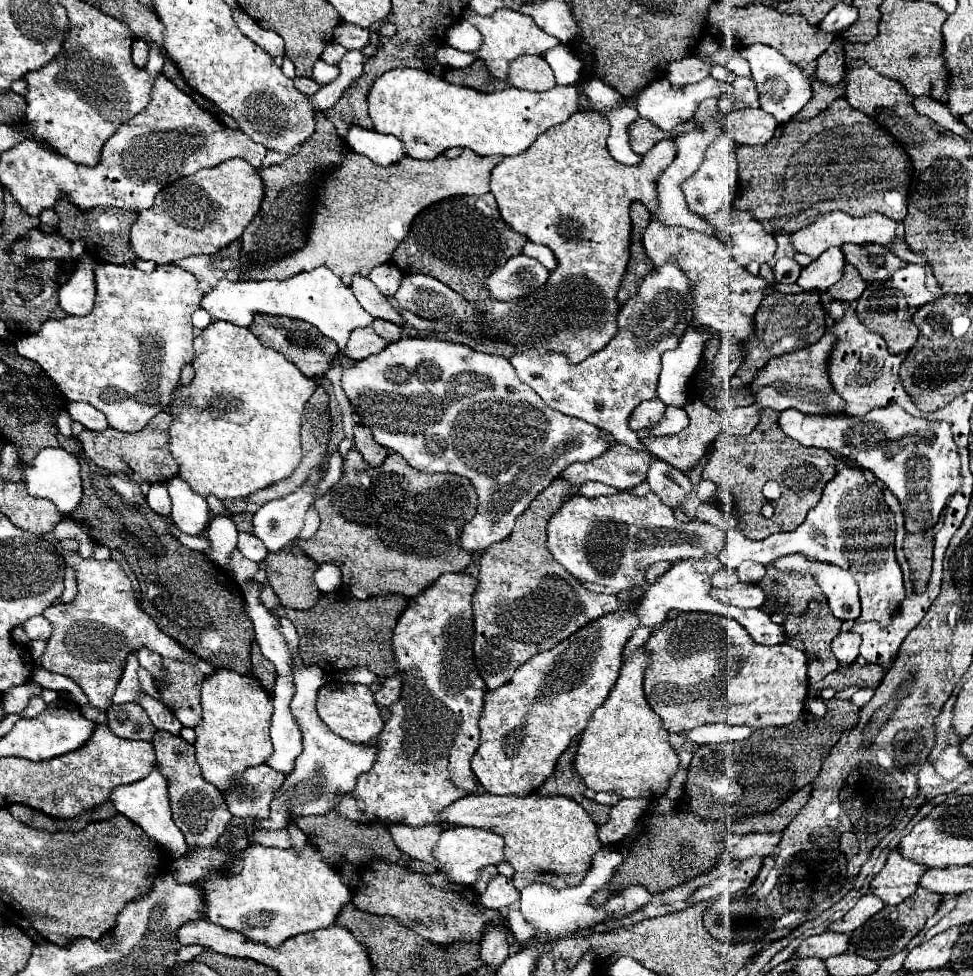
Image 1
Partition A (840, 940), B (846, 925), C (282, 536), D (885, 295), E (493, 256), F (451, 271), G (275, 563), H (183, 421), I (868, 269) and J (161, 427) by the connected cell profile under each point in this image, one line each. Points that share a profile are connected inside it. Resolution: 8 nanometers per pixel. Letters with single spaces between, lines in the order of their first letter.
A
B
C
D
E F
G
H
I
J

